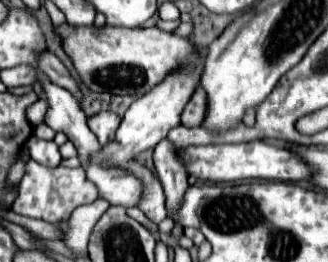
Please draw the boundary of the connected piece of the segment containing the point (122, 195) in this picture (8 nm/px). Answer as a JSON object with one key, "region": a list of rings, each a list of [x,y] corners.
{"region":[[[88,166],[86,178],[98,188],[100,198],[112,206],[136,206],[142,196],[142,184],[132,174],[122,170],[106,170],[100,166]]]}

